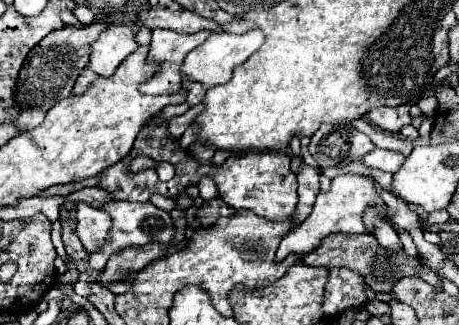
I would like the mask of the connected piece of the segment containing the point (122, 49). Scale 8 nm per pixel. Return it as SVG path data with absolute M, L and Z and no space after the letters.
M111 24L107 26L97 42L91 46L89 68L97 76L113 76L117 66L137 48L135 32L127 24Z

